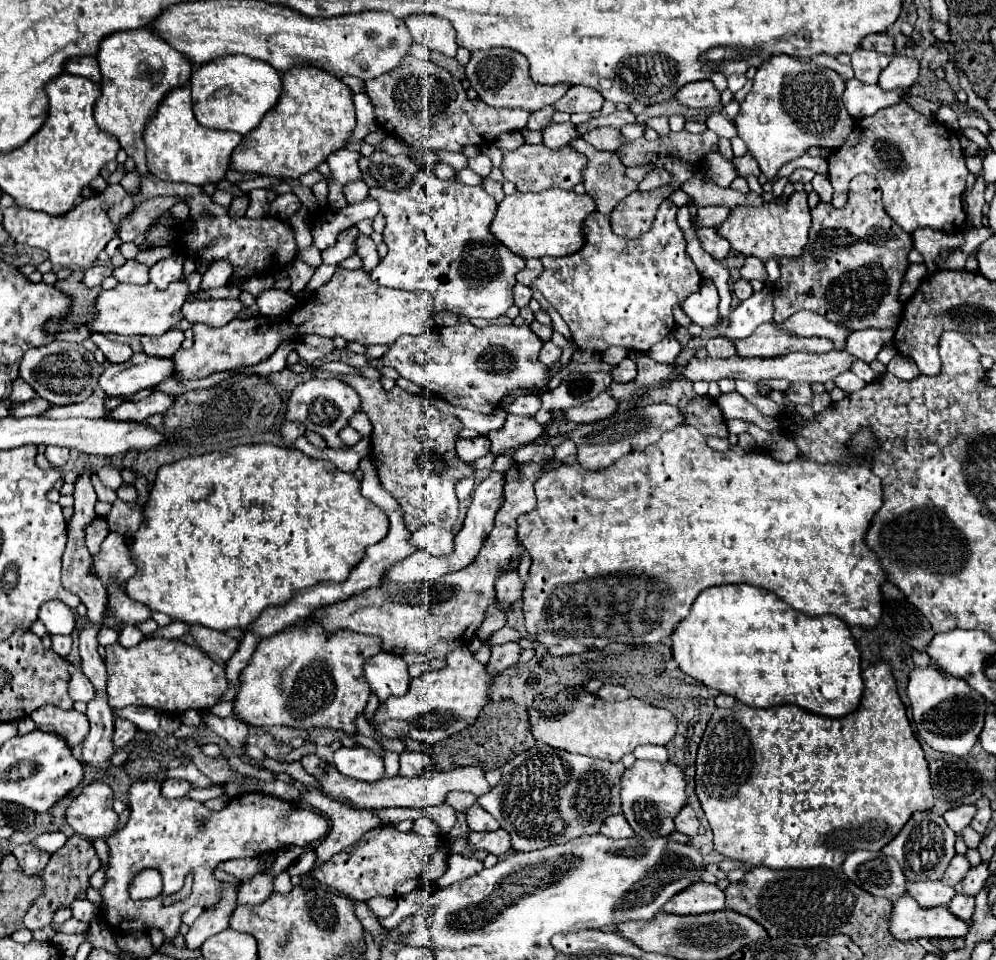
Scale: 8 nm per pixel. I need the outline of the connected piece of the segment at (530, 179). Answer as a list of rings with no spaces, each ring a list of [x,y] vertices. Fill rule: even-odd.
[[[544,143],[540,145],[522,145],[514,151],[504,153],[504,161],[502,161],[502,173],[506,177],[506,181],[512,181],[516,185],[518,191],[526,193],[526,191],[544,191],[550,187],[560,187],[560,189],[574,189],[574,185],[578,185],[582,181],[582,169],[586,167],[586,157],[574,149],[570,149],[570,145],[562,147],[562,149],[548,149]]]

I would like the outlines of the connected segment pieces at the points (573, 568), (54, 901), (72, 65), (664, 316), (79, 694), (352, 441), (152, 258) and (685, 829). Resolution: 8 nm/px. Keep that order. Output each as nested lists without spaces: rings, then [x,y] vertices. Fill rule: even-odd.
[[[680,425],[670,433],[664,433],[658,443],[648,445],[644,451],[634,451],[626,457],[614,461],[614,465],[600,471],[586,471],[580,465],[558,465],[546,471],[536,481],[536,497],[538,507],[518,519],[518,539],[526,547],[532,557],[530,579],[524,587],[524,621],[526,631],[534,641],[544,643],[552,655],[568,655],[568,653],[584,653],[588,649],[602,649],[608,643],[660,643],[670,637],[674,627],[686,619],[694,599],[700,591],[726,585],[726,583],[748,583],[776,593],[796,611],[818,617],[818,615],[836,615],[846,625],[860,625],[862,629],[874,629],[882,619],[884,597],[882,585],[888,581],[888,573],[882,569],[878,555],[866,547],[866,531],[872,525],[874,515],[882,507],[882,485],[880,479],[870,471],[870,465],[820,465],[812,459],[794,459],[790,463],[782,463],[774,459],[766,449],[762,451],[744,451],[734,445],[726,451],[712,451],[706,445],[704,435],[690,425]],[[630,567],[644,567],[642,575],[630,573]]]
[[[80,835],[68,837],[66,845],[50,857],[46,869],[42,871],[42,879],[46,881],[46,889],[44,889],[44,895],[26,913],[26,917],[24,917],[26,927],[30,931],[36,931],[36,929],[42,929],[42,927],[50,925],[52,917],[54,917],[54,911],[58,911],[62,907],[70,907],[78,899],[78,893],[86,891],[90,887],[90,877],[98,869],[100,869],[100,859],[98,859],[98,855],[92,847],[92,841],[86,841]]]
[[[72,57],[72,59],[66,63],[66,71],[72,73],[72,75],[88,77],[88,79],[94,81],[94,83],[100,83],[100,81],[102,81],[100,65],[98,65],[96,57]]]
[[[670,199],[662,201],[650,231],[642,233],[638,239],[618,237],[610,227],[610,217],[592,213],[586,219],[586,245],[580,249],[580,253],[568,257],[542,257],[544,273],[536,277],[530,289],[538,289],[562,315],[578,349],[604,353],[608,347],[618,345],[626,351],[634,349],[644,353],[674,329],[672,307],[696,293],[702,283],[698,269],[694,269],[694,263],[686,253],[686,241],[676,223],[676,213],[678,207]]]
[[[74,671],[72,679],[70,679],[70,697],[72,697],[72,701],[82,701],[82,703],[88,703],[96,697],[96,689],[84,677],[82,671]]]
[[[346,427],[346,429],[342,429],[342,433],[338,433],[338,437],[342,439],[342,443],[346,443],[348,447],[352,447],[352,445],[356,445],[362,437],[360,437],[360,433],[356,431],[356,429],[352,429],[352,427]]]
[[[154,247],[154,249],[146,249],[146,251],[140,251],[134,259],[152,267],[156,261],[160,261],[162,257],[168,257],[168,251],[172,251],[170,247]]]
[[[686,805],[686,807],[678,813],[678,817],[674,819],[674,823],[676,823],[676,831],[686,833],[686,835],[690,835],[690,837],[698,835],[698,827],[700,827],[700,823],[698,823],[696,813],[694,813],[694,809],[692,809],[690,805]]]

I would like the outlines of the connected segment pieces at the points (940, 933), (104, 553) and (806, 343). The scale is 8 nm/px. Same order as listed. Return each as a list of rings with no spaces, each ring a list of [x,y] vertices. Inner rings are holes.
[[[908,893],[894,903],[892,917],[890,917],[890,933],[898,941],[910,941],[910,939],[920,939],[920,937],[928,937],[928,939],[932,939],[932,937],[966,937],[968,929],[970,929],[970,923],[954,917],[946,905],[924,909],[918,905],[918,901],[910,899]]]
[[[110,533],[104,539],[102,551],[94,557],[92,569],[100,575],[100,579],[104,581],[106,587],[108,587],[110,579],[124,583],[136,573],[136,567],[132,565],[132,557],[128,551],[128,543],[120,533]]]
[[[772,323],[760,325],[750,337],[734,343],[740,357],[780,357],[794,351],[826,353],[832,349],[824,337],[796,337],[786,329],[778,329]]]

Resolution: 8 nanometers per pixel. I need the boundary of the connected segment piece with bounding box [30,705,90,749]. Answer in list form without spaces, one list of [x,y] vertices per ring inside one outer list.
[[[46,705],[42,709],[36,709],[30,715],[36,723],[38,729],[48,731],[48,733],[58,733],[60,737],[66,739],[66,743],[74,749],[84,741],[88,735],[88,719],[84,713],[78,713],[76,709],[58,709],[54,705]]]

